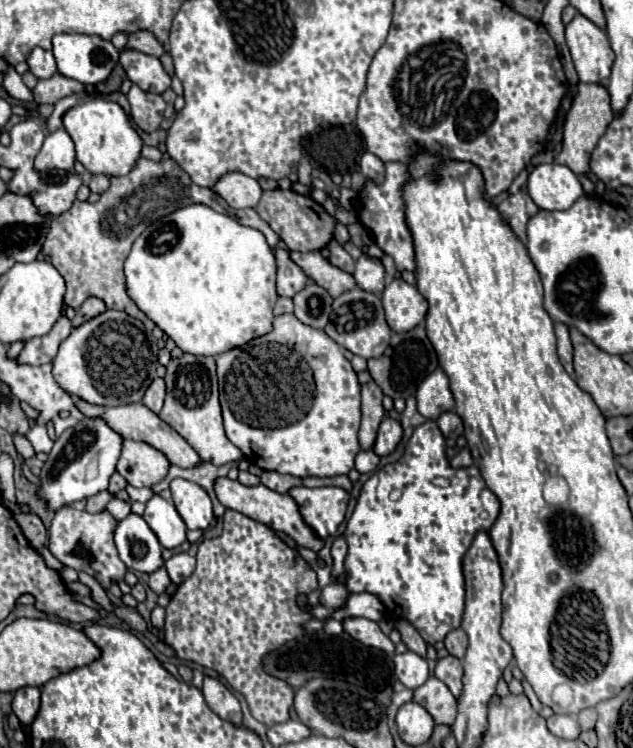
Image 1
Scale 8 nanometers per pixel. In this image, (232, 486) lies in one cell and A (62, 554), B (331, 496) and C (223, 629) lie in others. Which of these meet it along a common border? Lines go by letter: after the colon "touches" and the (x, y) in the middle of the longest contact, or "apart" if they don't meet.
A: apart
B: touches (302, 515)
C: touches (258, 521)

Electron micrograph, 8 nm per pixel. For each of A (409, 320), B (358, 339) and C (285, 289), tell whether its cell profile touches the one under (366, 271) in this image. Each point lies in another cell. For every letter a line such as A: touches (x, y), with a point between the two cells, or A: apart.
A: touches (384, 287)
B: touches (367, 291)
C: apart

